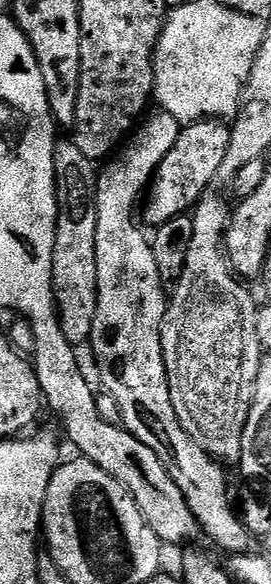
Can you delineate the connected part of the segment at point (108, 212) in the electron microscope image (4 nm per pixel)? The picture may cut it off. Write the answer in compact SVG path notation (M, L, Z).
M151 108L146 111L145 117L138 123L137 129L126 139L125 145L106 163L107 167L98 171L95 180L95 211L97 212L97 316L93 320L93 332L89 339L89 347L95 353L95 362L99 365L99 378L103 381L102 389L113 396L113 400L117 400L117 408L123 417L123 429L128 430L137 440L141 440L141 444L145 444L145 448L153 448L153 452L157 452L157 456L161 460L161 464L169 472L169 476L173 480L173 484L177 484L177 488L181 488L181 496L185 496L185 500L189 504L189 508L193 512L193 516L199 521L199 529L204 535L208 534L217 545L223 550L229 550L230 555L244 553L248 549L247 542L252 541L251 533L243 527L243 519L238 513L231 511L231 502L227 499L227 474L224 463L220 459L214 458L209 452L205 452L202 448L193 441L185 432L185 428L181 428L181 424L177 420L177 412L173 408L173 400L169 396L169 384L167 383L167 373L165 372L165 360L163 359L163 349L161 348L161 328L163 327L163 317L167 311L168 295L165 293L165 284L159 279L157 272L157 260L153 260L153 252L151 251L151 243L148 235L143 235L139 231L140 223L134 222L137 218L137 206L135 210L135 201L140 201L141 195L148 189L149 183L155 176L155 170L161 164L161 160L165 160L165 156L169 156L169 148L173 148L173 144L177 144L177 136L181 129L181 123L178 122L173 115L165 112L162 108Z

